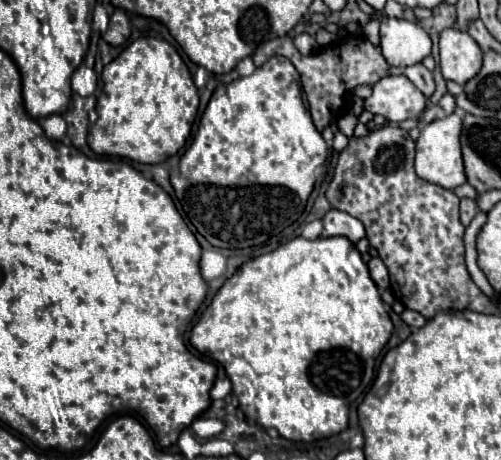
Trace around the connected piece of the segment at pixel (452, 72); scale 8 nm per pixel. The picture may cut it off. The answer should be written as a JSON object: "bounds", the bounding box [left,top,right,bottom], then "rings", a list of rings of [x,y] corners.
{"bounds":[440,29,482,85],"rings":[[[458,29],[440,33],[440,69],[446,81],[466,85],[482,67],[482,49],[478,43]]]}

